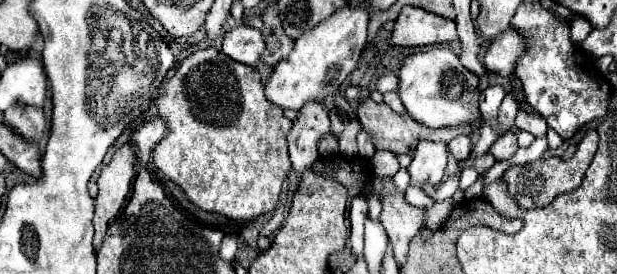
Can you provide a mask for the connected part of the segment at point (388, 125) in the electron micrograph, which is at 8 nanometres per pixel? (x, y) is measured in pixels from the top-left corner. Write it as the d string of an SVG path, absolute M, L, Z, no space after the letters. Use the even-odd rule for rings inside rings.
M365 98L359 106L357 106L357 116L359 116L359 122L363 126L365 132L371 134L373 138L373 146L377 150L389 150L393 154L413 154L419 140L431 140L431 142L445 142L449 144L455 136L471 136L473 132L479 132L481 130L481 116L475 124L469 124L469 126L459 126L459 128L439 128L439 130L431 130L427 126L421 126L419 122L415 122L409 114L397 114L393 112L387 104L377 104L373 102L371 98Z

